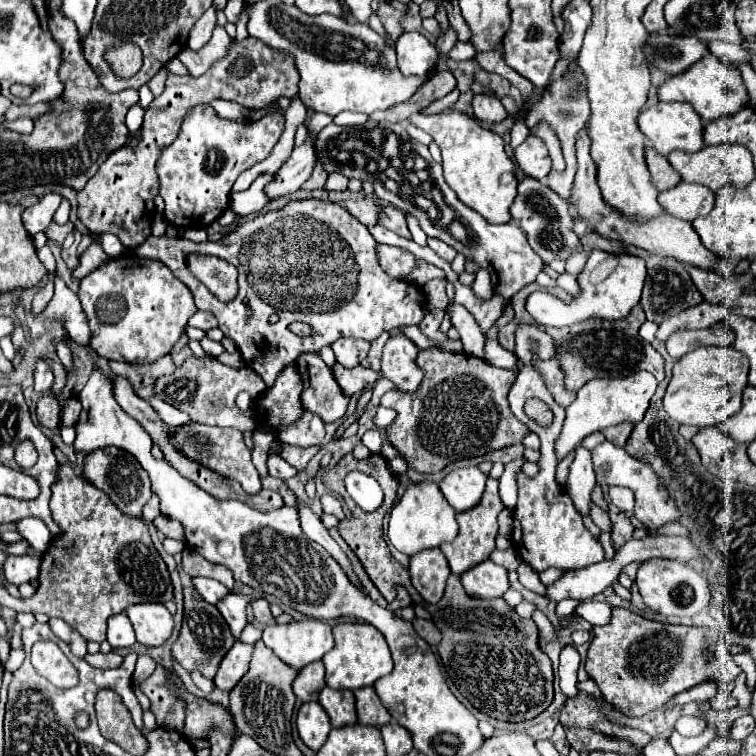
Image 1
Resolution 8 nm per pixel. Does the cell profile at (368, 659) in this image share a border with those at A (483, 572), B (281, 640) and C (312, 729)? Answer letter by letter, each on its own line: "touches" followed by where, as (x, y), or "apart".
A: apart
B: touches (333, 644)
C: apart

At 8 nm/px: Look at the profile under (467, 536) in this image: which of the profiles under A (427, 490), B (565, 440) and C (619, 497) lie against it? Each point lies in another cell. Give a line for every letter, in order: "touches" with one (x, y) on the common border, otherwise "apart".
A: touches (457, 532)
B: apart
C: apart

